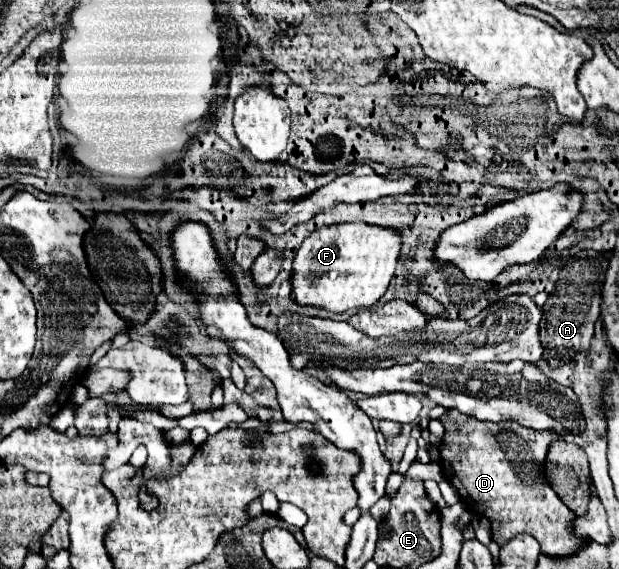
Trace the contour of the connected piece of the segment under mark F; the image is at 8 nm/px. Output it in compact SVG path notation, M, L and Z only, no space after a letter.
M345 223L317 229L303 241L293 259L291 295L297 305L319 307L331 313L373 307L389 287L399 253L401 241L399 233L393 229L367 223Z

